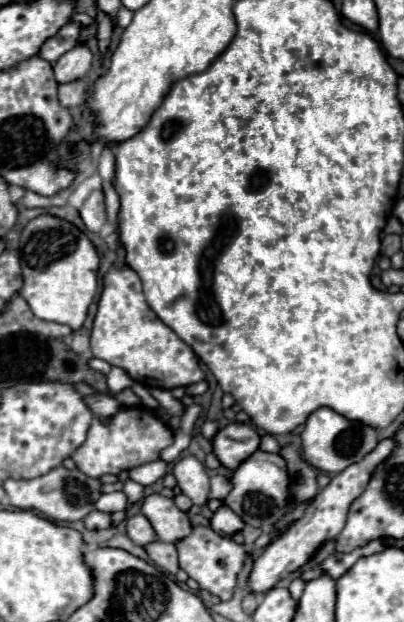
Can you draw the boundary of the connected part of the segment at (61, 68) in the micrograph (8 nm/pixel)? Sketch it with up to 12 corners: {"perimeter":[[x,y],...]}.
{"perimeter":[[96,22],[82,26],[78,44],[54,62],[60,84],[86,78],[92,64],[88,42]]}

